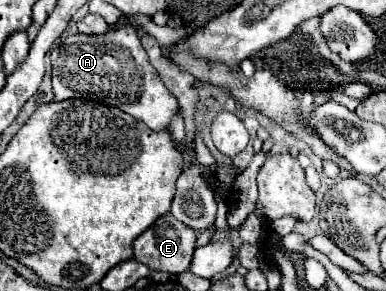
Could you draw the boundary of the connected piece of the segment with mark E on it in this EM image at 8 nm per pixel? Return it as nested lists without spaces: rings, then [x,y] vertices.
[[[170,212],[162,214],[146,232],[142,232],[134,240],[134,258],[142,264],[146,264],[152,270],[168,272],[168,274],[180,274],[188,270],[192,254],[196,250],[196,232],[182,222],[178,222]]]

